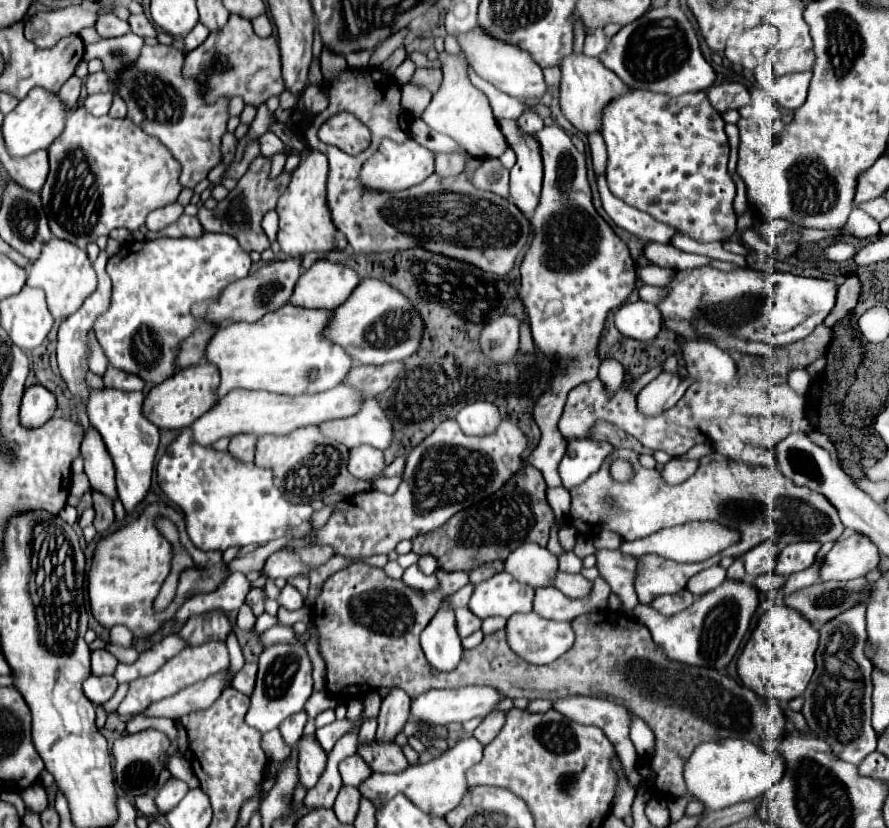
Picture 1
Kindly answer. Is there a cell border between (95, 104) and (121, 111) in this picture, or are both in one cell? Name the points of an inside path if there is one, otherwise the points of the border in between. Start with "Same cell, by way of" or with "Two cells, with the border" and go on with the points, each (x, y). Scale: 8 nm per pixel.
Two cells, with the border (109, 114), (113, 100), (112, 90)

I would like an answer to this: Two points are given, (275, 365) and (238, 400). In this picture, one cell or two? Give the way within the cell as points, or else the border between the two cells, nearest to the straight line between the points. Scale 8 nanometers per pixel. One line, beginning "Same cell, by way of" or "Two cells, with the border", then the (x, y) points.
Two cells, with the border (218, 398), (224, 397), (227, 393), (232, 392), (233, 389), (263, 390), (281, 395), (297, 396), (322, 393), (342, 384)

